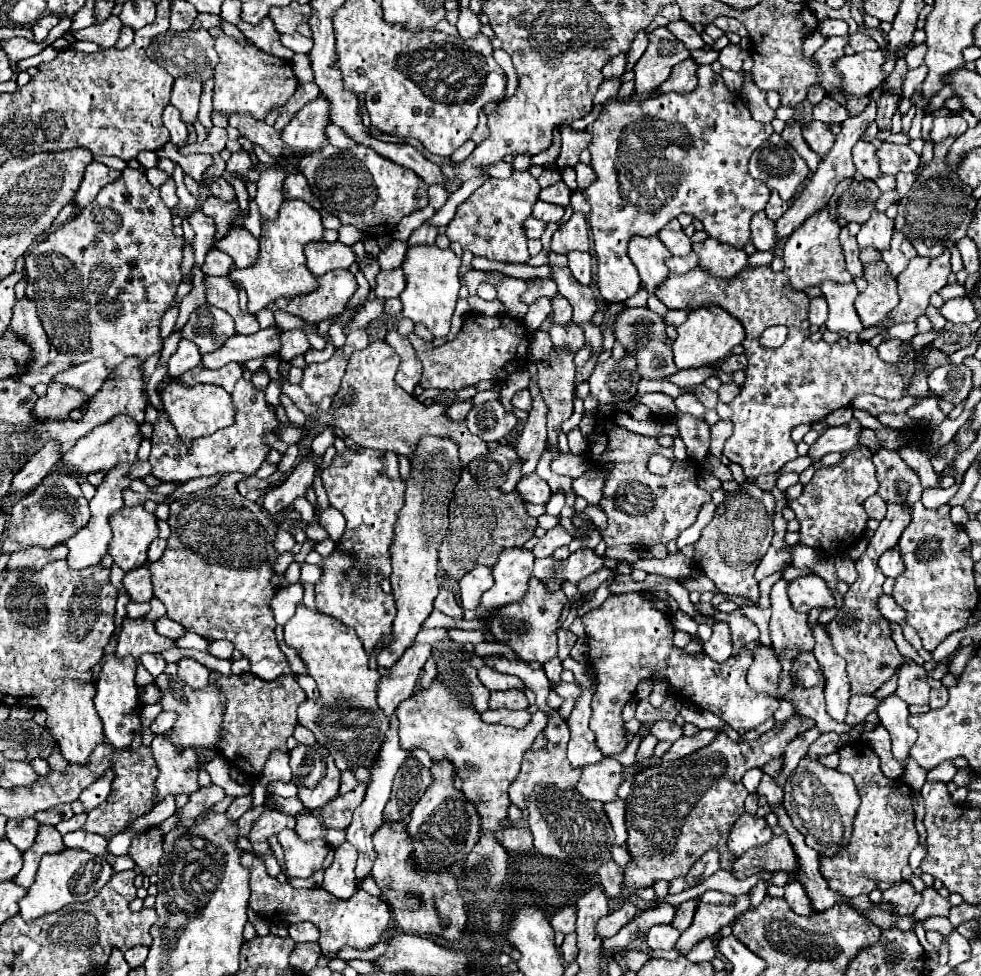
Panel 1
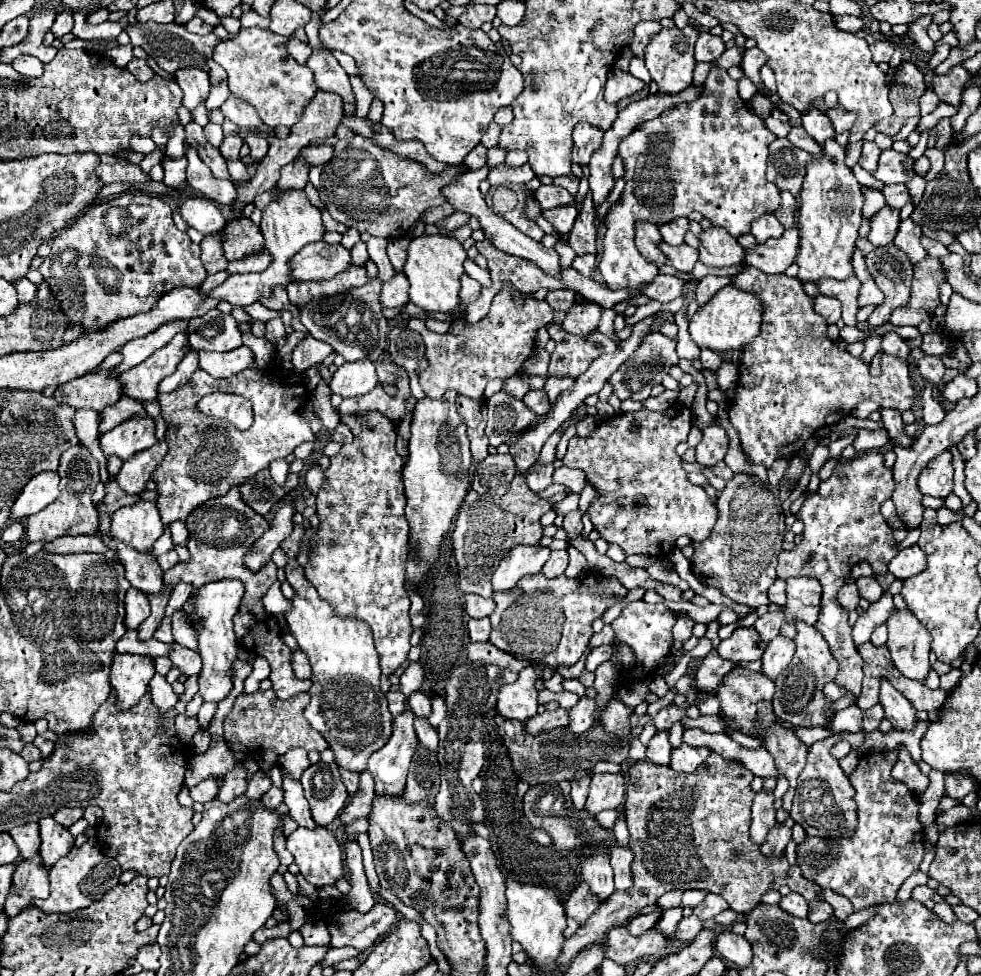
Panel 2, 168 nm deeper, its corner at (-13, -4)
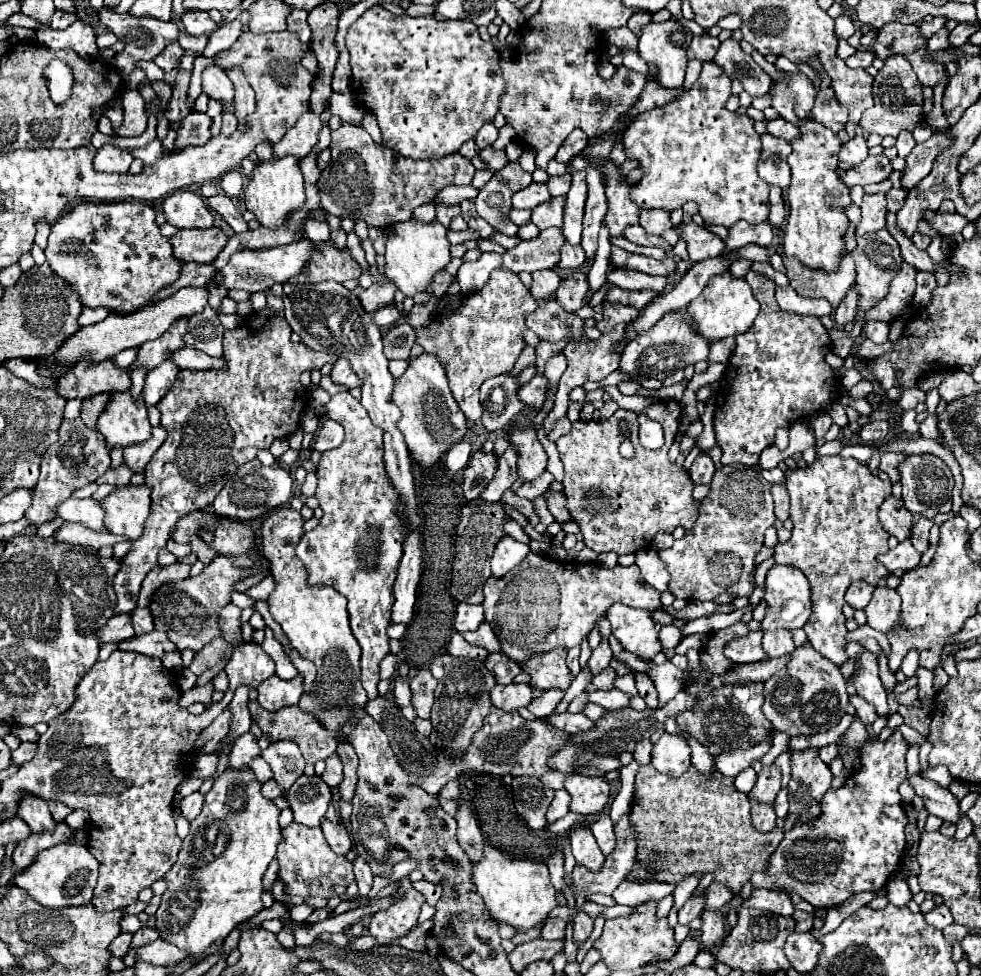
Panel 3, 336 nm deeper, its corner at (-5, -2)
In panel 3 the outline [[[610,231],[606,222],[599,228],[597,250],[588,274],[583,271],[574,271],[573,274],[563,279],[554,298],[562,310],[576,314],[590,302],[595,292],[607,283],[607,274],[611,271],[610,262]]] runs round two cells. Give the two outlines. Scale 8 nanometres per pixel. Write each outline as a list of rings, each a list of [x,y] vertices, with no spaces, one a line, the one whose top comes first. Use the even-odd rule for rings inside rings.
[[[606,222],[601,223],[599,228],[597,250],[592,263],[592,267],[587,274],[589,284],[588,294],[586,294],[586,302],[590,302],[595,292],[607,283],[607,274],[611,271],[610,262],[610,231],[606,226]]]
[[[574,271],[570,277],[563,279],[554,298],[560,303],[562,310],[576,314],[588,304],[586,294],[589,289],[587,274],[583,271]]]

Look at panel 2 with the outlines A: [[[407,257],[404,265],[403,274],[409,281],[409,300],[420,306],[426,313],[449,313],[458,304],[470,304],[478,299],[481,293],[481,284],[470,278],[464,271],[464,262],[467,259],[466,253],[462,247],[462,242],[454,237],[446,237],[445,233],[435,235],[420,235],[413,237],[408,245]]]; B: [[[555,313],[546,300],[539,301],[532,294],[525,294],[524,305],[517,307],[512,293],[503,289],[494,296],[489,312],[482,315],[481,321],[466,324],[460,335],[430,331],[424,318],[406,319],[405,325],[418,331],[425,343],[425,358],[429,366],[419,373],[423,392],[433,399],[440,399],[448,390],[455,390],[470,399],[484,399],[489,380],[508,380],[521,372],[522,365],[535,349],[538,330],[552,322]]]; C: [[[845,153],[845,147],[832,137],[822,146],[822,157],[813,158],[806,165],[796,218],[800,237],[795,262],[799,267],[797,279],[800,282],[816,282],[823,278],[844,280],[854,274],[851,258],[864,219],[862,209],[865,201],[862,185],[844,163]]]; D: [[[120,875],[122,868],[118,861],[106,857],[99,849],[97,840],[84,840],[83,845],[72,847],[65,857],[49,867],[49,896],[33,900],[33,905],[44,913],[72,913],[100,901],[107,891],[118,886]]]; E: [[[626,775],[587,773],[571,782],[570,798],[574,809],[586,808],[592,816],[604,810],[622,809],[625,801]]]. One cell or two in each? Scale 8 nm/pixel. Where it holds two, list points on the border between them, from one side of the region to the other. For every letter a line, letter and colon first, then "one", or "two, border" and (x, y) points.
A: two, border (464, 271), (458, 278), (458, 295), (461, 303)
B: one
C: one
D: one
E: two, border (591, 774), (584, 803), (585, 807)

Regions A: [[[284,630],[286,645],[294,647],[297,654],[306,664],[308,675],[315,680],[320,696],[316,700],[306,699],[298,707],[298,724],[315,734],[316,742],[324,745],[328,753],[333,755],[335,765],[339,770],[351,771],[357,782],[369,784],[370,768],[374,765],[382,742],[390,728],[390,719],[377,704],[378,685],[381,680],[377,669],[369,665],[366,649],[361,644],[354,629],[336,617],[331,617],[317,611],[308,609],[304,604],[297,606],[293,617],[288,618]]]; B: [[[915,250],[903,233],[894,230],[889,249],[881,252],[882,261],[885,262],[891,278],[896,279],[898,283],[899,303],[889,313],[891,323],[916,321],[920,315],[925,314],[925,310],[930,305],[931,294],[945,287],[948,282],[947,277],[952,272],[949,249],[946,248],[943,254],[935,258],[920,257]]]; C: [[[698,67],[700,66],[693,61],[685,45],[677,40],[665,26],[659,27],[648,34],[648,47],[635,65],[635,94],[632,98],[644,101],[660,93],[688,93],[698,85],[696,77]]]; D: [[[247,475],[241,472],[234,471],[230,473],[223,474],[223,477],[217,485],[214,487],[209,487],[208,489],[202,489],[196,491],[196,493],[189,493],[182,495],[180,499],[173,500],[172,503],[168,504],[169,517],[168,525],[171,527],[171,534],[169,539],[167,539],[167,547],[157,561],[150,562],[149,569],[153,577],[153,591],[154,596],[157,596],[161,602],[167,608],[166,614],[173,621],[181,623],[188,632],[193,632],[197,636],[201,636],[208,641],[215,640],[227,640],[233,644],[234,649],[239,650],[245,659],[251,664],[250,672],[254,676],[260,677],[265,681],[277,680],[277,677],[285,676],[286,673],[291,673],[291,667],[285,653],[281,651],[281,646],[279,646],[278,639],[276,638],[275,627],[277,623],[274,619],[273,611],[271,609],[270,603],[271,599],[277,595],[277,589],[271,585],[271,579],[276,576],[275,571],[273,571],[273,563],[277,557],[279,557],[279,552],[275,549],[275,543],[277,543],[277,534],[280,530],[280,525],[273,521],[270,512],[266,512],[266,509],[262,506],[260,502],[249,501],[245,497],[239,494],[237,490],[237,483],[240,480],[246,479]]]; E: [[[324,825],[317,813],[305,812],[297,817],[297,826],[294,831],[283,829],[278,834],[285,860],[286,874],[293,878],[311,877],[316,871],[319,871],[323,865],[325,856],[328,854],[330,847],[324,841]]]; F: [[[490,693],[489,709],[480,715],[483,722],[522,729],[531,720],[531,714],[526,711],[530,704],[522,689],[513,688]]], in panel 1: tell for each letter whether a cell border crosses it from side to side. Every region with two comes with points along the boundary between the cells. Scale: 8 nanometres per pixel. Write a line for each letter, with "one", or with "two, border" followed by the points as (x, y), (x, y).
A: one
B: two, border (917, 256), (907, 264), (897, 279)
C: two, border (690, 56), (677, 63), (666, 79), (655, 90), (646, 94), (635, 94)
D: one
E: two, border (294, 830), (303, 840), (323, 838)
F: two, border (489, 709), (509, 708), (525, 710)

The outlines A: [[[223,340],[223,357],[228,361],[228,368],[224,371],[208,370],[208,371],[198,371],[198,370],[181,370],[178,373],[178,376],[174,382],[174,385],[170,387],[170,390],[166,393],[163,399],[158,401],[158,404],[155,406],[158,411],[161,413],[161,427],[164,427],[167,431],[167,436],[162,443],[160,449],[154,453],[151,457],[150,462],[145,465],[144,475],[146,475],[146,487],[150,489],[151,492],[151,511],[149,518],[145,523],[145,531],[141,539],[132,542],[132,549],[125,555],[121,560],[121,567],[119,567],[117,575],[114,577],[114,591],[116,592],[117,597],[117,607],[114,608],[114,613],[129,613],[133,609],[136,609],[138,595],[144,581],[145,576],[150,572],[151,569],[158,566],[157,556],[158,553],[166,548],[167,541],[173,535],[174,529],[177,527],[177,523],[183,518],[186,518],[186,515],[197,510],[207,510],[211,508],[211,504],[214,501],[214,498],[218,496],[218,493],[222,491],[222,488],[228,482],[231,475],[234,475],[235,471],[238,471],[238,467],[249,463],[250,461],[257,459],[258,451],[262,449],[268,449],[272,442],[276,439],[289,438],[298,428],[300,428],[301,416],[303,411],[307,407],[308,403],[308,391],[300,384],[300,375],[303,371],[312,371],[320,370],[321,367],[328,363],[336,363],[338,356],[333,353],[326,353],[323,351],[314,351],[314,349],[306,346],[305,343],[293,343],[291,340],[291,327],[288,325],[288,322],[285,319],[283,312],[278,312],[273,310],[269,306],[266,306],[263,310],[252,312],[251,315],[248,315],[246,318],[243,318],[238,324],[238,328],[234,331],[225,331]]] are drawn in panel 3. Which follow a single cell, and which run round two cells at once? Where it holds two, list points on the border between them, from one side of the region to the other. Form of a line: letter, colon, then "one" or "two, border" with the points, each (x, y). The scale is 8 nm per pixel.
A: one

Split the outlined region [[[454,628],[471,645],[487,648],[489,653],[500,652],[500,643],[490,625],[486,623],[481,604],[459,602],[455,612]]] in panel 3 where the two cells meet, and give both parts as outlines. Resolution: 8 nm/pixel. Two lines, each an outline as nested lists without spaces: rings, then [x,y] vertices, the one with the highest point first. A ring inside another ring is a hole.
[[[459,602],[455,612],[454,628],[457,632],[474,631],[485,621],[484,608],[481,604]]]
[[[486,620],[480,623],[477,630],[465,631],[462,637],[464,637],[464,640],[468,641],[468,643],[471,643],[471,645],[487,648],[489,653],[500,652],[500,643],[490,625],[486,623]]]

